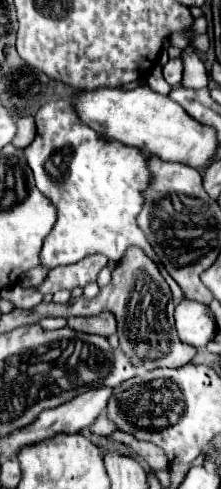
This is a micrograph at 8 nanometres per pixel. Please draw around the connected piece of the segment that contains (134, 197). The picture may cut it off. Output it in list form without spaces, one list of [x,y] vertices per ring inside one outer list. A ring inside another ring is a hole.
[[[50,101],[36,113],[36,139],[26,147],[26,159],[34,171],[38,189],[52,199],[58,215],[50,235],[44,239],[42,265],[54,269],[58,265],[76,263],[94,253],[106,255],[108,261],[118,261],[130,245],[142,247],[148,257],[158,261],[144,231],[136,223],[136,217],[142,211],[142,191],[150,187],[148,157],[140,149],[112,139],[102,139],[94,129],[86,127],[78,119],[70,101]]]

